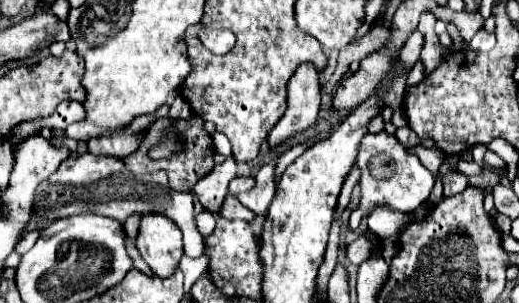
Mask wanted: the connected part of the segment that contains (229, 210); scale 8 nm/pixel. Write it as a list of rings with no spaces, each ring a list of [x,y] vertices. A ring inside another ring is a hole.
[[[226,197],[222,211],[220,211],[226,219],[244,219],[244,221],[252,221],[254,213],[250,213],[250,209],[246,209],[236,197]]]

